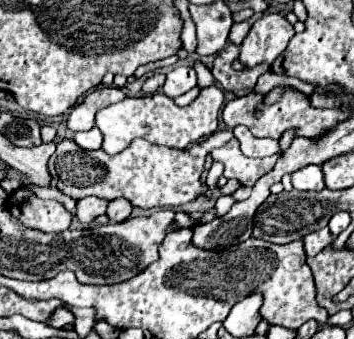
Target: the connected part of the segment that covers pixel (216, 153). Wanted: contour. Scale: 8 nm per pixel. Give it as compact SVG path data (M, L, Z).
M231 139L223 147L213 149L211 157L213 157L213 161L221 161L225 165L227 179L239 179L241 185L253 187L259 177L263 177L265 173L269 173L273 169L273 165L281 157L281 153L265 157L265 159L251 159L241 153L239 141Z

